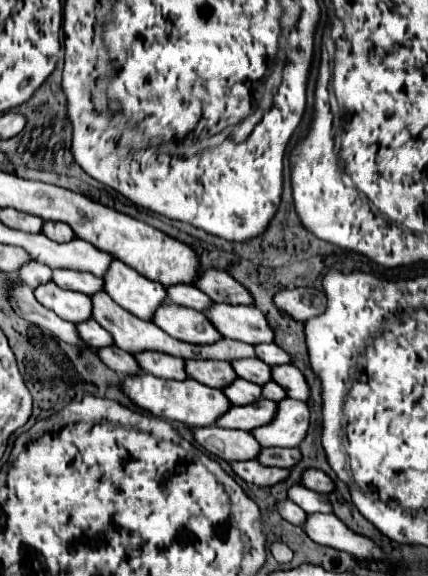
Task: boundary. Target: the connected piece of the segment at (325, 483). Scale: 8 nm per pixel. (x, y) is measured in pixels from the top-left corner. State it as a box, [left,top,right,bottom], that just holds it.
[301,468,333,494]

